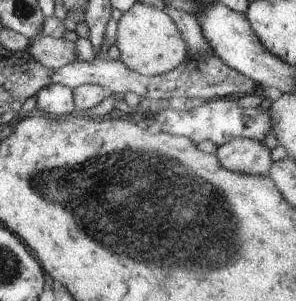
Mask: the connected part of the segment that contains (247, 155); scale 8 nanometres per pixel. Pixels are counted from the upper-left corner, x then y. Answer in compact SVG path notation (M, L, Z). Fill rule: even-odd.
M248 137L233 138L219 146L215 155L224 168L251 175L268 175L273 163L265 143Z

